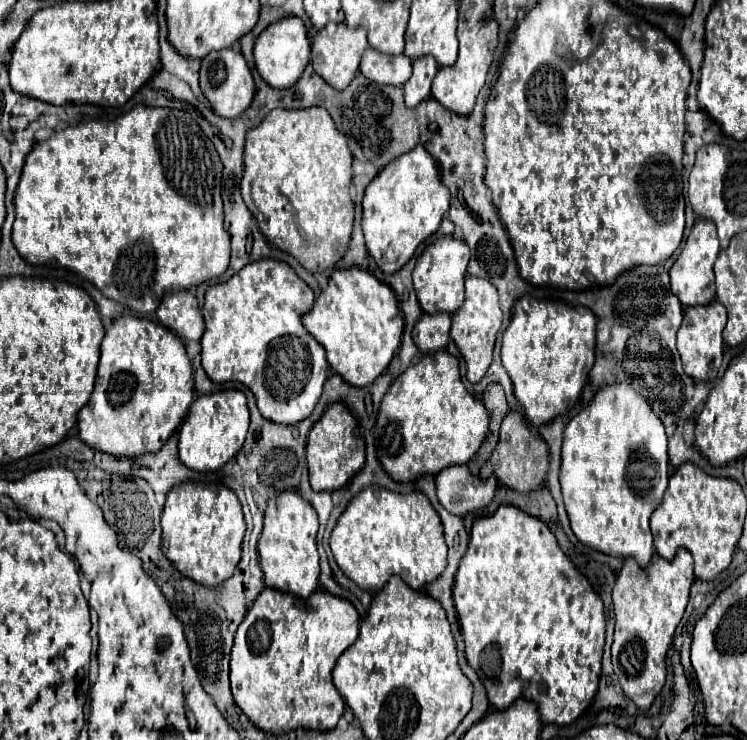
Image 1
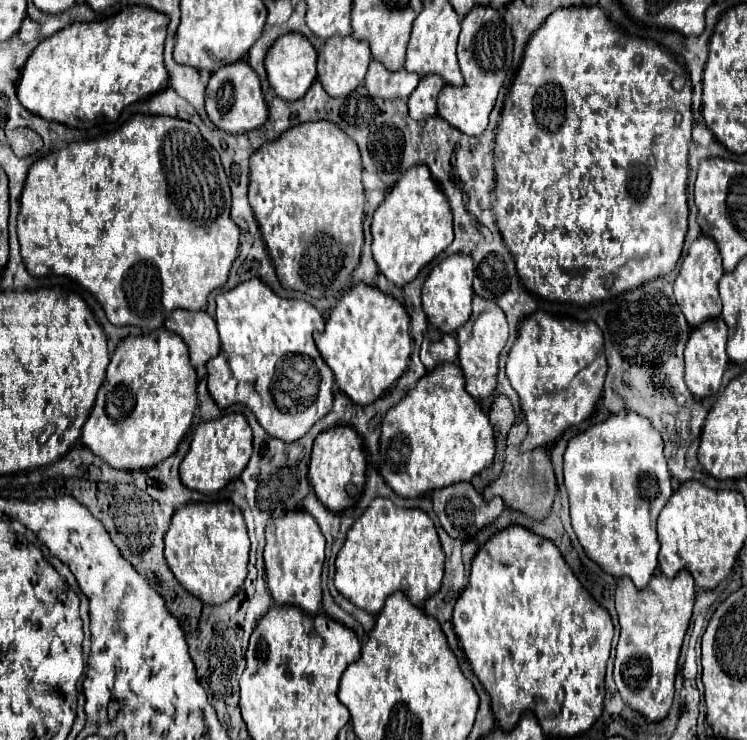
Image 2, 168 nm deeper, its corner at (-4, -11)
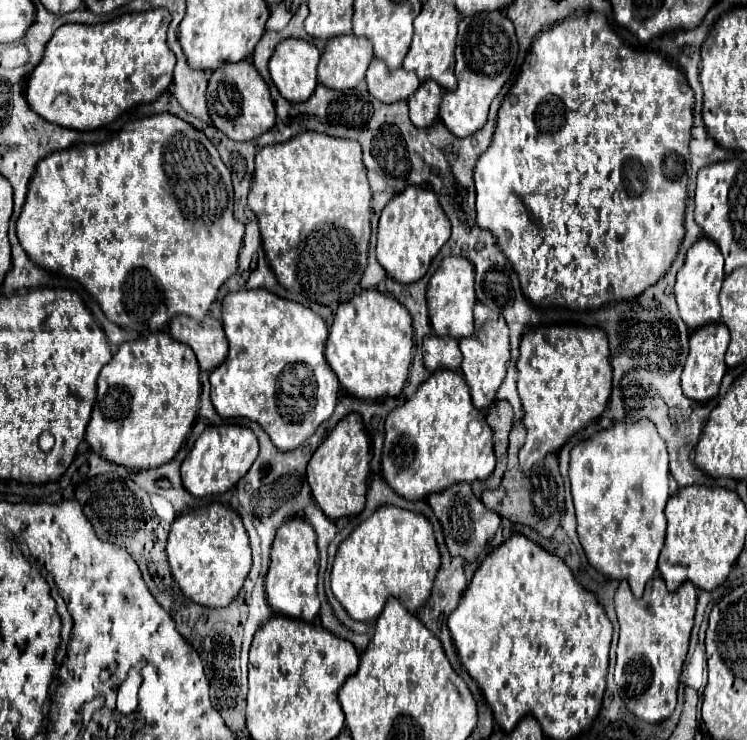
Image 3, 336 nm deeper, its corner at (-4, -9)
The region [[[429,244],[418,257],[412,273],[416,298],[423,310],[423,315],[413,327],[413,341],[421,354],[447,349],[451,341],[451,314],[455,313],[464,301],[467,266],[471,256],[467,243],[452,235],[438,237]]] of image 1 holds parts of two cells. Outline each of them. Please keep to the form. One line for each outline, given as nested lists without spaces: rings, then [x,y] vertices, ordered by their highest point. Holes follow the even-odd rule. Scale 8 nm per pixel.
[[[452,235],[438,237],[429,244],[424,249],[424,253],[418,257],[412,273],[416,298],[418,298],[423,312],[455,313],[455,310],[462,306],[465,298],[465,279],[471,249],[464,240],[456,239]]]
[[[423,312],[413,327],[413,341],[421,354],[446,350],[451,341],[450,329],[451,314]]]

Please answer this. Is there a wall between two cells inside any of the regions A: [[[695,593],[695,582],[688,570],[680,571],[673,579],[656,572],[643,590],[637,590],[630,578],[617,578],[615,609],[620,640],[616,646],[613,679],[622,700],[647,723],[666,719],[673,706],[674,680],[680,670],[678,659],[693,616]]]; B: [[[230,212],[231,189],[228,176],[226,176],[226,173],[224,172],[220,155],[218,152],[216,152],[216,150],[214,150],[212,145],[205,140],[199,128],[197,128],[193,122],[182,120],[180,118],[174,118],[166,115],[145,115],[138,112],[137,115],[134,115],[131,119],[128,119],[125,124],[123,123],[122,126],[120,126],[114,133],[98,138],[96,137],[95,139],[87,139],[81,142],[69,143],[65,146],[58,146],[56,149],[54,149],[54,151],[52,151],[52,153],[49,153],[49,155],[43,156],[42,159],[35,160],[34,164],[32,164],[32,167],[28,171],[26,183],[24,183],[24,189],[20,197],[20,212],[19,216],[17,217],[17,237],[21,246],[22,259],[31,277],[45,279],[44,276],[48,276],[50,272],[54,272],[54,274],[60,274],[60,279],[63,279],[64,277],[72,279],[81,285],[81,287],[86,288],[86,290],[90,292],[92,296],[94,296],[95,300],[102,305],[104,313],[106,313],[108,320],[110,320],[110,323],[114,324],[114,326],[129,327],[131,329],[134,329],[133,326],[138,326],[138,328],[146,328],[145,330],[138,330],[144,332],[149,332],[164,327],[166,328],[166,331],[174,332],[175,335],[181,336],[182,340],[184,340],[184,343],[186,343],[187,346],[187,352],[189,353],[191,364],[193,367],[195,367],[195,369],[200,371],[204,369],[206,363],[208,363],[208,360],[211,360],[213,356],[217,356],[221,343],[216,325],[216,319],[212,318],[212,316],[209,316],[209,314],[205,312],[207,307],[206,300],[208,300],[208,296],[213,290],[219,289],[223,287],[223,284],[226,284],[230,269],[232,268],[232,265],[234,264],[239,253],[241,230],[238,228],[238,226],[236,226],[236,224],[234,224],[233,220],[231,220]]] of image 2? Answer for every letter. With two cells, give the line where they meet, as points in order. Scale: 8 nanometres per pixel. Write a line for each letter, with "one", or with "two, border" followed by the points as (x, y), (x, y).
A: one
B: two, border (204, 310), (191, 311), (189, 309), (177, 308), (163, 321), (163, 326)

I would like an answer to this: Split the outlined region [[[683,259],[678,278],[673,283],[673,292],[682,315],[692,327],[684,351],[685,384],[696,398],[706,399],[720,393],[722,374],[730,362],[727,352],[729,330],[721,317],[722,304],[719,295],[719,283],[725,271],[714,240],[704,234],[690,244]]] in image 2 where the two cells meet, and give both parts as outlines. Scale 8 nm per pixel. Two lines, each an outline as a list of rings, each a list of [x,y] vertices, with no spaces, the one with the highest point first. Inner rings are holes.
[[[701,234],[688,248],[682,260],[678,278],[673,283],[676,303],[690,327],[697,327],[711,318],[721,317],[722,304],[719,295],[719,283],[725,274],[719,250],[711,238]]]
[[[722,317],[711,318],[700,326],[691,329],[684,351],[685,384],[696,398],[706,399],[708,396],[718,396],[718,393],[720,393],[722,374],[724,374],[724,370],[730,362],[727,352],[728,338],[729,330]]]

